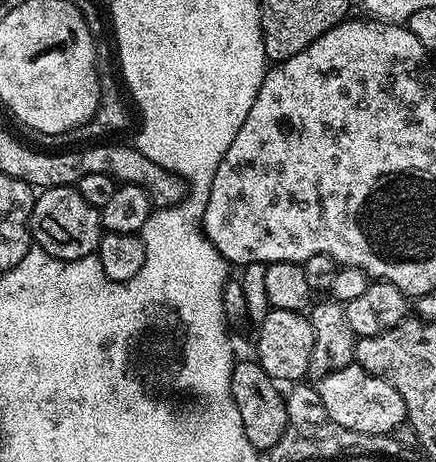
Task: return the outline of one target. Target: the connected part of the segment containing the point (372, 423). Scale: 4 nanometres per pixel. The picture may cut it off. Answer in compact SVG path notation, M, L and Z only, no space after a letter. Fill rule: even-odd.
M351 363L343 369L333 370L318 381L317 387L328 421L371 435L391 434L397 430L394 428L404 427L407 411L401 394L397 394L389 380L382 380L379 376L366 372L360 364Z

